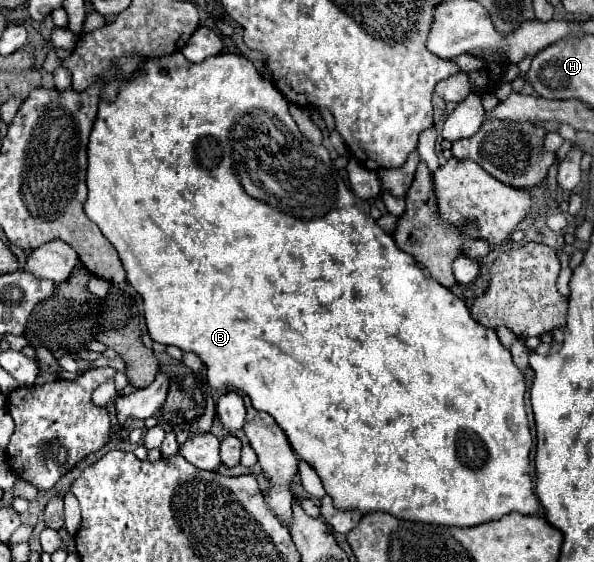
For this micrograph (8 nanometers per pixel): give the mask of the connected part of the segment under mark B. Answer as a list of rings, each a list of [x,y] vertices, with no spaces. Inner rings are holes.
[[[180,51],[162,61],[146,61],[122,89],[114,103],[102,101],[88,141],[88,199],[86,215],[100,227],[104,237],[116,247],[126,271],[126,281],[144,299],[148,335],[162,345],[176,345],[194,351],[206,365],[208,383],[214,389],[230,385],[252,399],[254,409],[274,417],[286,433],[298,459],[306,461],[322,479],[326,493],[338,509],[358,509],[360,513],[390,511],[394,517],[472,527],[500,519],[512,511],[532,515],[540,509],[532,493],[530,449],[532,435],[524,407],[524,375],[514,365],[512,355],[500,345],[496,331],[476,323],[450,289],[440,285],[410,253],[396,247],[394,239],[370,217],[370,203],[360,201],[332,165],[324,145],[310,143],[288,111],[288,101],[266,81],[252,61],[236,53],[220,53],[202,63],[188,61]]]

